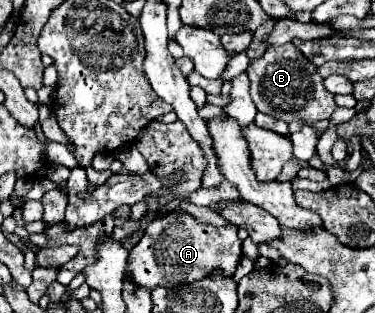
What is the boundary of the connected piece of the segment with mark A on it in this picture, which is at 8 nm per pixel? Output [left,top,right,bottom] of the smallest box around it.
[126,211,242,289]

